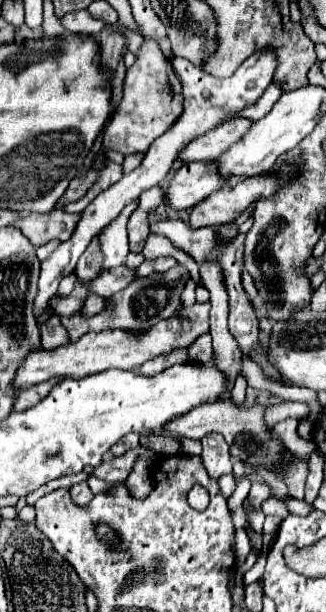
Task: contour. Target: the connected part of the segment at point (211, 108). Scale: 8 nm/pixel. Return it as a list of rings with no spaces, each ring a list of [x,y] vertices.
[[[262,49],[258,51],[258,55],[254,53],[252,57],[248,57],[240,69],[230,77],[230,79],[218,79],[218,77],[212,77],[212,75],[206,75],[206,71],[202,71],[200,67],[192,65],[190,61],[182,59],[182,57],[176,57],[172,59],[172,67],[176,69],[180,81],[182,81],[182,87],[184,87],[184,113],[182,117],[162,135],[158,137],[146,157],[142,159],[140,167],[134,169],[132,173],[124,175],[118,183],[114,183],[112,187],[108,187],[106,191],[102,191],[82,213],[80,213],[80,221],[74,229],[74,235],[72,239],[60,243],[60,247],[48,257],[42,261],[42,271],[40,271],[40,281],[38,281],[38,295],[34,299],[34,317],[38,319],[46,307],[50,305],[50,299],[56,295],[56,289],[58,289],[58,283],[62,281],[62,277],[74,273],[74,267],[76,267],[76,261],[80,259],[80,255],[86,251],[88,243],[92,241],[92,237],[96,233],[100,233],[110,221],[114,221],[118,217],[118,213],[134,199],[140,197],[142,191],[158,185],[170,171],[172,163],[176,161],[176,155],[178,151],[190,143],[194,137],[218,127],[222,123],[222,119],[230,113],[236,113],[248,105],[254,103],[254,99],[258,99],[266,87],[272,83],[272,75],[274,75],[274,69],[276,69],[276,57],[270,49]]]

